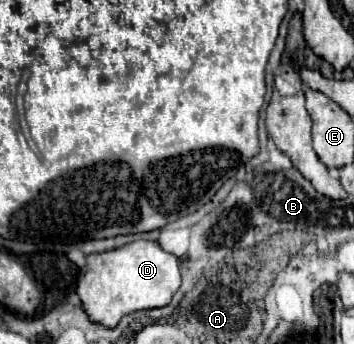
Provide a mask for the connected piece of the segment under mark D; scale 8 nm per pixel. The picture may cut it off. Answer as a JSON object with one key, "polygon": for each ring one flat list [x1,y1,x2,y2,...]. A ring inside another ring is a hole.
{"polygon":[[133,240,115,250,89,254,77,280,77,294,93,322,97,320,107,328,115,328,125,314,169,304,181,286,181,264,185,260,187,254,175,256,153,240]]}

